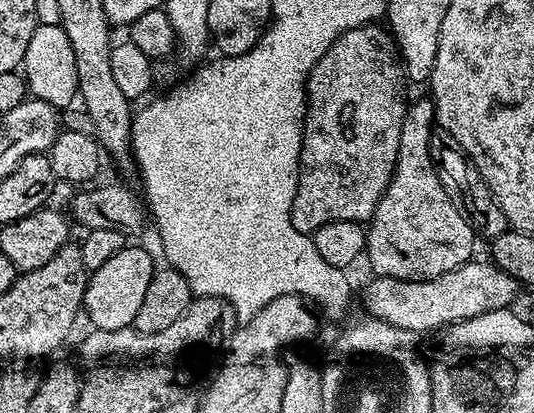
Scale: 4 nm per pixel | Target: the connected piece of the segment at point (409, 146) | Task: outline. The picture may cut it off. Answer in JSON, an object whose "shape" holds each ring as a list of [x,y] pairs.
{"shape":[[[424,96],[421,102],[407,107],[398,144],[398,160],[394,174],[386,192],[382,192],[382,200],[378,200],[378,208],[374,208],[370,221],[366,226],[366,262],[372,265],[372,274],[381,278],[397,278],[407,282],[421,282],[442,276],[472,257],[472,245],[478,242],[472,229],[472,223],[465,211],[452,203],[448,195],[449,187],[442,181],[442,175],[432,159],[432,135],[436,122],[436,108],[431,97]]]}

